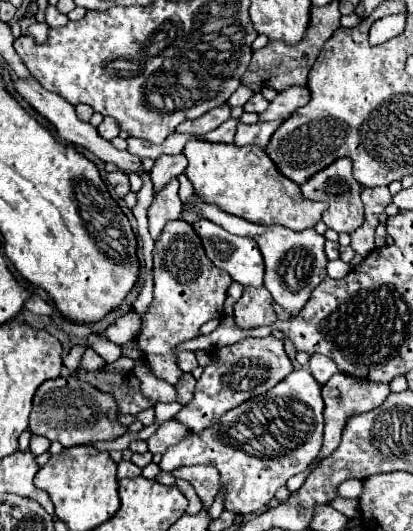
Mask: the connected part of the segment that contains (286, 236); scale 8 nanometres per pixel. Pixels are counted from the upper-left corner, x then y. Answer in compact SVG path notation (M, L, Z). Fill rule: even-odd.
M192 195L186 203L182 203L182 211L194 211L196 215L220 225L222 229L226 229L232 235L244 235L256 241L262 257L264 257L264 265L266 265L266 273L264 273L264 285L266 289L272 293L274 301L286 309L292 317L296 317L304 303L310 299L312 289L318 287L320 281L324 281L326 277L326 255L324 255L324 237L318 235L314 229L304 229L300 233L294 233L292 229L286 229L282 225L258 225L258 223L250 223L246 219L240 219L236 215L224 213L222 209L218 209L214 203L204 201L200 195Z

